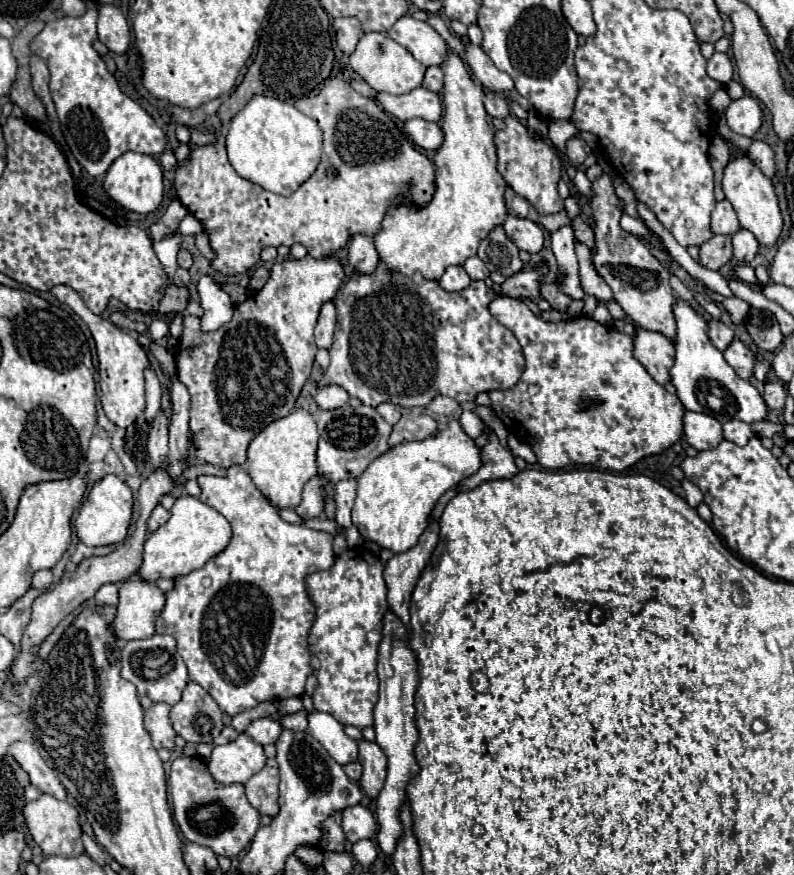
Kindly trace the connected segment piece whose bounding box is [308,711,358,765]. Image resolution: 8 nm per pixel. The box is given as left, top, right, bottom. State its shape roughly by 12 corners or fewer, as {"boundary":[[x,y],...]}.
{"boundary":[[312,711],[308,733],[336,763],[358,761],[358,743],[330,713]]}

